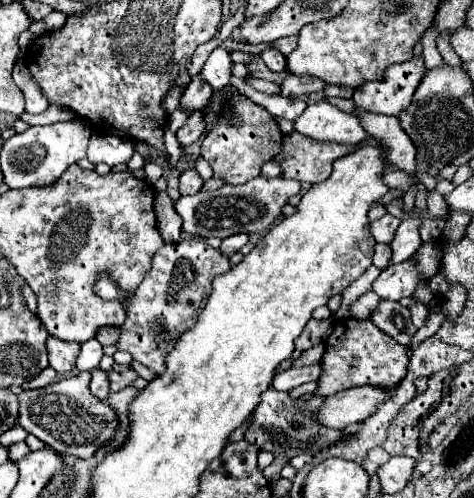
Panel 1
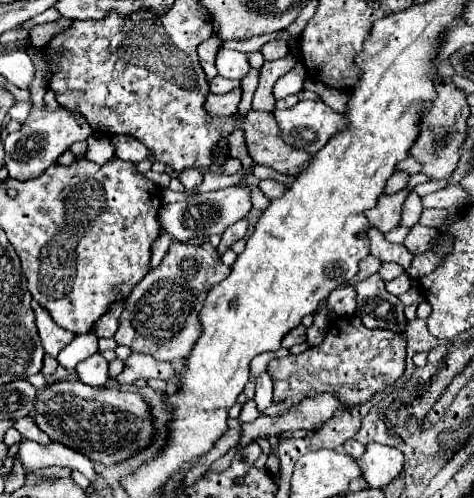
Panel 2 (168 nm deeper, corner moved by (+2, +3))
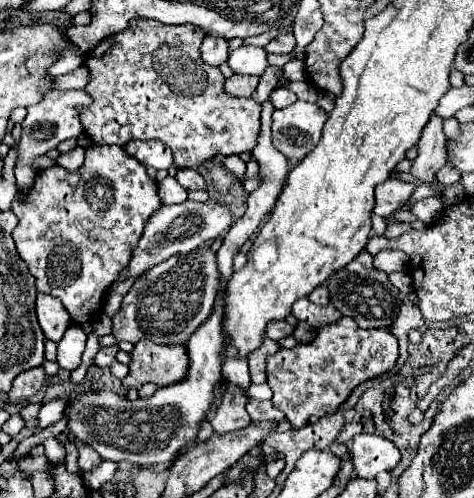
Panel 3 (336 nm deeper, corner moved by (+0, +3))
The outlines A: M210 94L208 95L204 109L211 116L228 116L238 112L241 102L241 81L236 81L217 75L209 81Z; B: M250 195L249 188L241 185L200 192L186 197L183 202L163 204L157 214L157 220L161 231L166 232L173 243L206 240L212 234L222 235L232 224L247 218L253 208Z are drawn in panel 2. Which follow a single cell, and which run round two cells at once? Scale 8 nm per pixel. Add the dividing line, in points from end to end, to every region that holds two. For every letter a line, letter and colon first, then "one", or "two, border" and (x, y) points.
A: two, border (240, 87), (234, 86), (223, 93), (210, 93)
B: one

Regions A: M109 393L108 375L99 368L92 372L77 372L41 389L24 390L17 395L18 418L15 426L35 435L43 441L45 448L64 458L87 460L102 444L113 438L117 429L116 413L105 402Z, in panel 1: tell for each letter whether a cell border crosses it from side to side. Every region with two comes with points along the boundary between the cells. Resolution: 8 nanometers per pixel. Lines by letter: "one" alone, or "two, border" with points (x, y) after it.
A: two, border (91, 372), (88, 385), (89, 390), (97, 398), (104, 400)

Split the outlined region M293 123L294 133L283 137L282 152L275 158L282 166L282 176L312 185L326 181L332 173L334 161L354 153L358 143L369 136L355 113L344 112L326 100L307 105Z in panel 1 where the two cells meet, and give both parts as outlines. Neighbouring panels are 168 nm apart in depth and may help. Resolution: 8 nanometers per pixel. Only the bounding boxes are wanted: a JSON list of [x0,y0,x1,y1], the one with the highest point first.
[[293,100,369,147],[275,130,357,185]]

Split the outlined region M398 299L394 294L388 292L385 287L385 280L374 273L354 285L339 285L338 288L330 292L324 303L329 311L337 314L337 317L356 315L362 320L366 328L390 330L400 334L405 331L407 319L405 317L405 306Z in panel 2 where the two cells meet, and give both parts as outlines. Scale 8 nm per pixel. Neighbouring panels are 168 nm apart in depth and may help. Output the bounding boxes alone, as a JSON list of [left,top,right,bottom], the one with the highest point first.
[[353,273,407,333],[324,284,356,316]]

